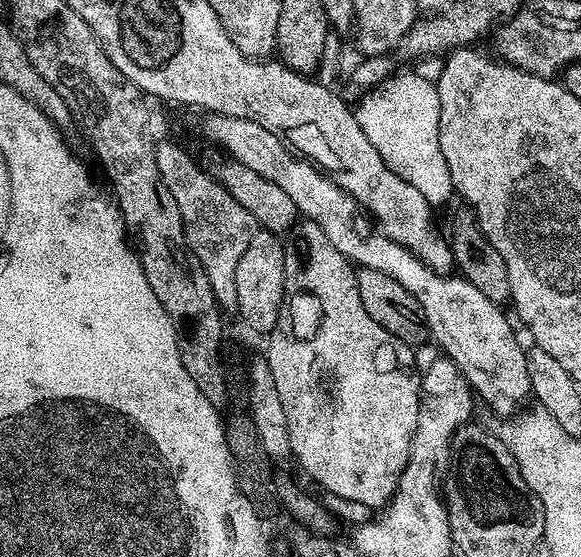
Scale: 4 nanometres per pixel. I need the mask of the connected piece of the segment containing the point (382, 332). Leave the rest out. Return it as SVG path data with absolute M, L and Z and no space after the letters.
M299 220L290 227L282 251L284 252L284 276L286 277L286 296L282 300L282 311L278 323L268 335L270 343L266 346L264 357L272 368L272 380L276 380L276 388L280 392L280 401L284 403L284 416L288 416L288 436L290 437L290 453L293 461L302 465L302 470L314 482L319 482L330 494L343 498L346 502L355 502L358 506L385 507L396 492L402 470L408 464L410 445L414 439L416 416L418 415L418 391L420 389L420 374L414 371L414 354L411 347L405 346L396 336L392 336L368 312L364 312L364 304L360 304L358 279L355 267L316 228L316 224Z

